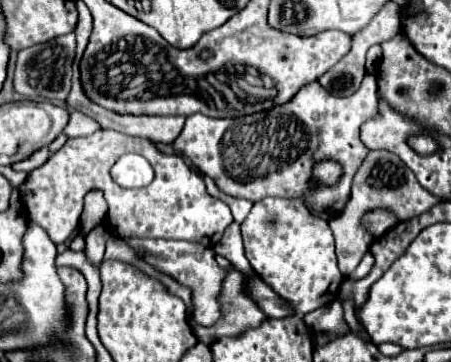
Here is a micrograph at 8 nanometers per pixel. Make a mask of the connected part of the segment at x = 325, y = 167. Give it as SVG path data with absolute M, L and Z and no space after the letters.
M322 161L314 169L314 177L322 185L334 185L340 179L340 165L336 165L334 161Z

